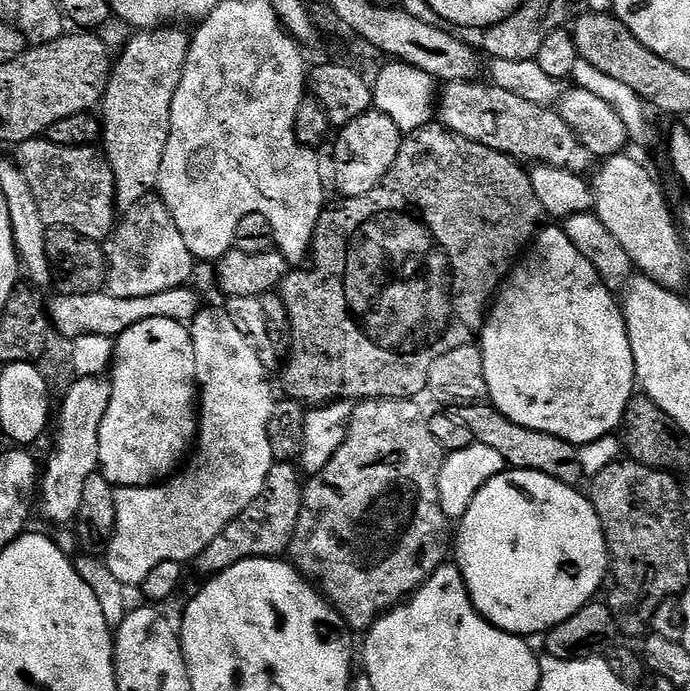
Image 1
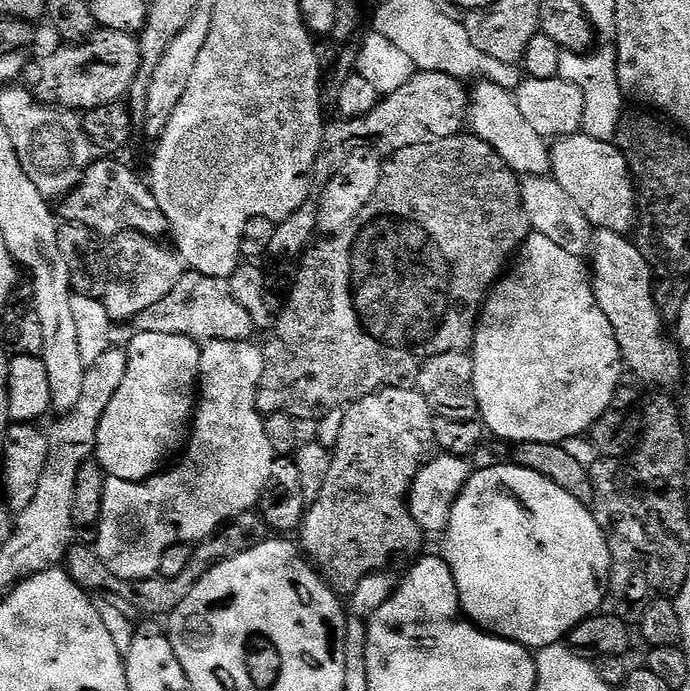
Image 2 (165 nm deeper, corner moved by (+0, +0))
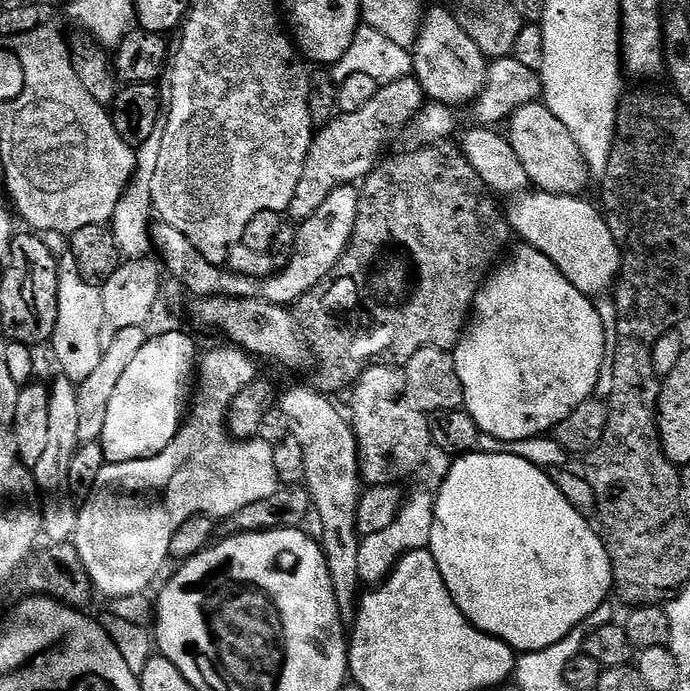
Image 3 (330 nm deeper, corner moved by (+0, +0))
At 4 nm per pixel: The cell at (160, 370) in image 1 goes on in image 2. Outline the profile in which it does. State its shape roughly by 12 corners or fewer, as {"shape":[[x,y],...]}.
{"shape":[[136,332],[96,431],[108,476],[146,480],[189,435],[201,345]]}

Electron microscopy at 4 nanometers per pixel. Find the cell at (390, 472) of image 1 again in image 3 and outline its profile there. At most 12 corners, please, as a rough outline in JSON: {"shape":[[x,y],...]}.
{"shape":[[373,364],[350,395],[360,475],[391,485],[433,451],[399,367]]}

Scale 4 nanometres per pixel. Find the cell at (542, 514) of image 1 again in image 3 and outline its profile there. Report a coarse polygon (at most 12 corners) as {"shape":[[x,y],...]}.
{"shape":[[455,457],[427,551],[517,653],[614,592],[597,529],[545,469]]}

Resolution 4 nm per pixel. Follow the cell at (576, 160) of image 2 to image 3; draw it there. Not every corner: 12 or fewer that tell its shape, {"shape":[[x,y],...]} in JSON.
{"shape":[[543,102],[507,121],[529,181],[580,196],[590,173],[570,130]]}

